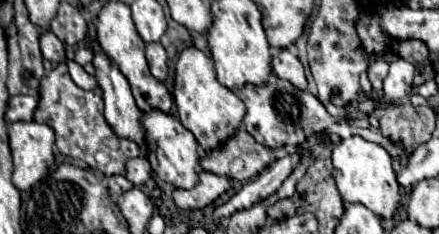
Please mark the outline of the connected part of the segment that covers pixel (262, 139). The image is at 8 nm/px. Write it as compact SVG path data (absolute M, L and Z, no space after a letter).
M270 75L268 83L264 87L246 85L242 89L242 97L244 97L244 103L246 103L246 117L244 117L242 125L258 143L262 143L266 147L280 147L280 145L288 145L288 143L300 145L310 133L328 129L328 133L332 137L338 135L338 137L344 139L344 137L350 137L350 135L360 135L366 141L378 143L384 149L388 149L394 159L400 153L400 147L392 145L388 139L384 139L380 129L374 129L368 123L368 117L362 117L358 121L342 121L338 117L332 117L314 95L294 89L288 81L280 81L276 75Z

